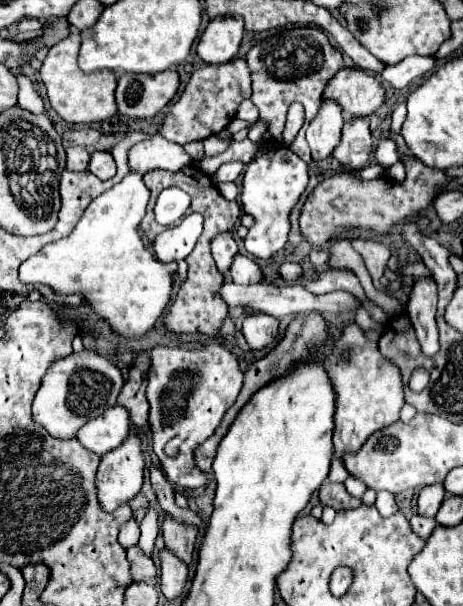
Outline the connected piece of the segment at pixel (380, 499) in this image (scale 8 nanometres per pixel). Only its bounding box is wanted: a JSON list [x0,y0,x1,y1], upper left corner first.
[375,490,399,516]

